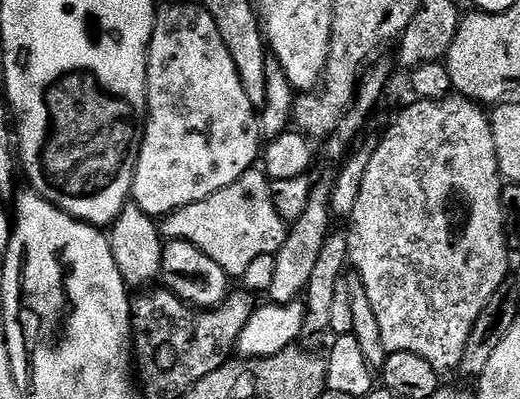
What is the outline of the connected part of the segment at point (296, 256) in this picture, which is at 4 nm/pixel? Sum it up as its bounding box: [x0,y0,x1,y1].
[266,179,333,304]

